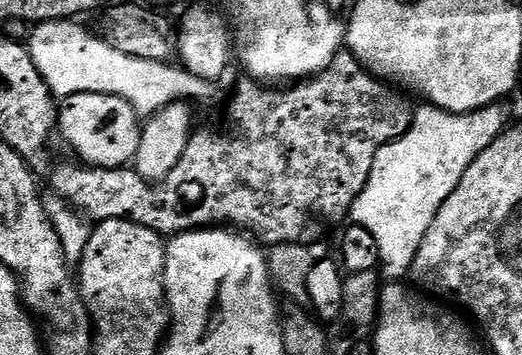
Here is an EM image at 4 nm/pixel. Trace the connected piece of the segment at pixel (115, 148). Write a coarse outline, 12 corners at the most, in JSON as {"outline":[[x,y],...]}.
{"outline":[[73,92],[58,133],[85,165],[135,158],[141,118],[120,97]]}

